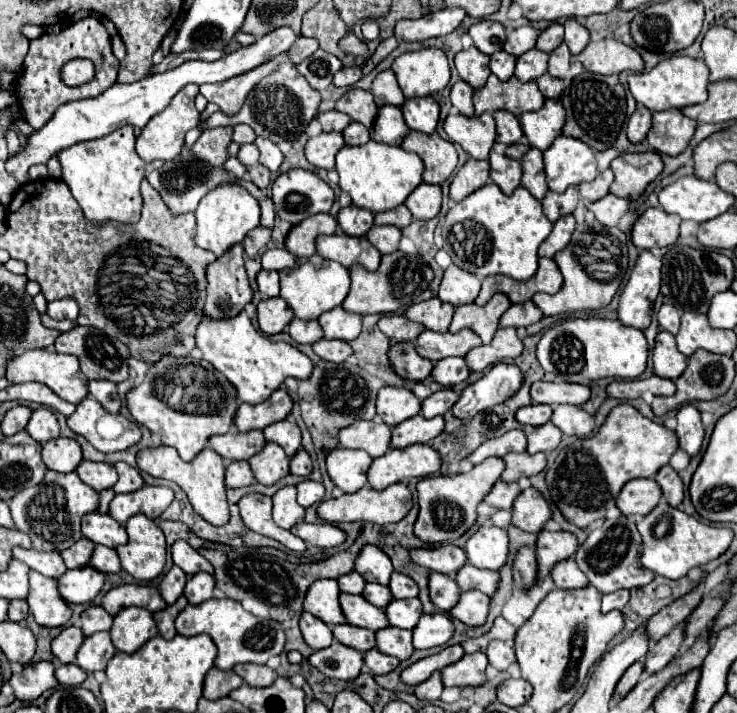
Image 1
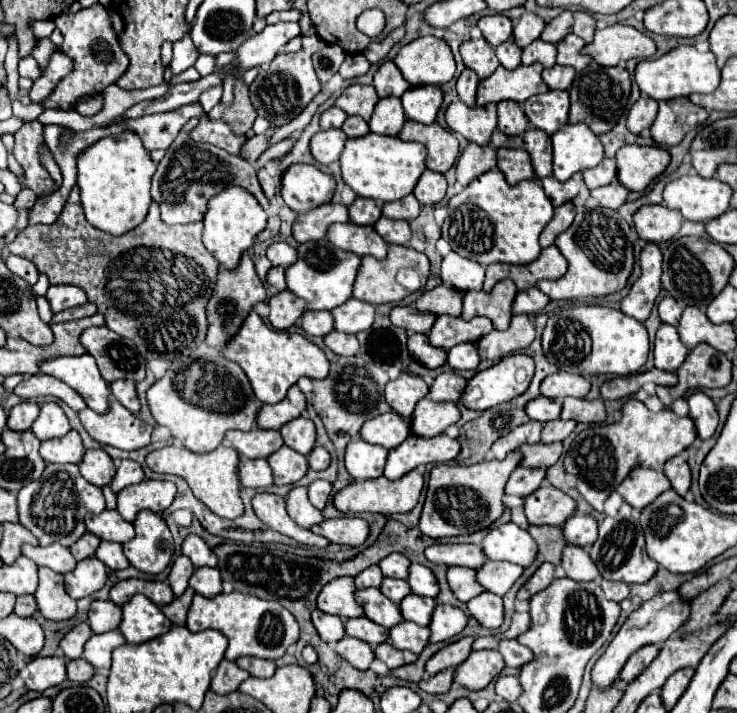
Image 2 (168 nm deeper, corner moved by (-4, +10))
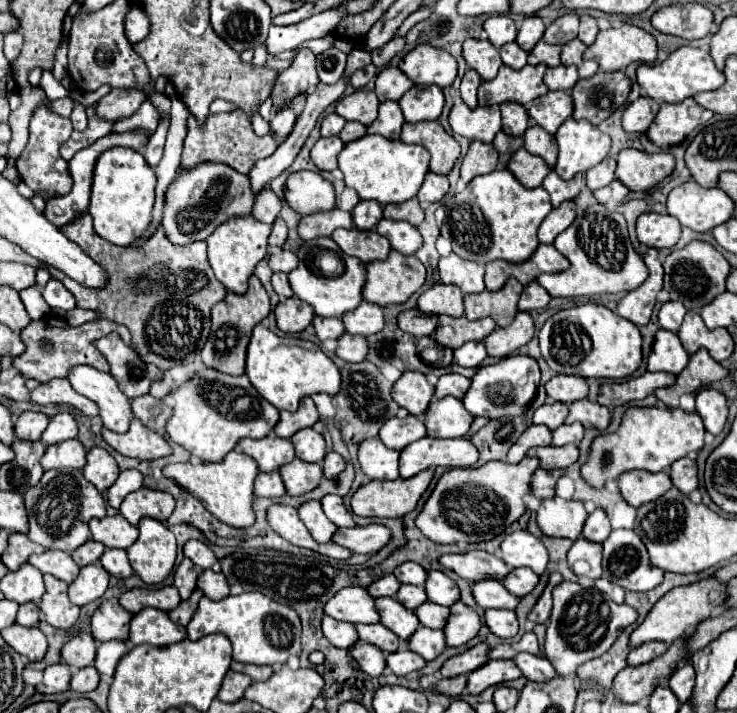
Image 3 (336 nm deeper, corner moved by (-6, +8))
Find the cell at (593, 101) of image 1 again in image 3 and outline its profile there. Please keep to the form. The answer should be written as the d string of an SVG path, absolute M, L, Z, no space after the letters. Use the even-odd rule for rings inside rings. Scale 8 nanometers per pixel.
M597 72L591 78L579 80L573 90L573 118L589 120L599 126L617 108L621 108L629 96L631 80L625 72Z

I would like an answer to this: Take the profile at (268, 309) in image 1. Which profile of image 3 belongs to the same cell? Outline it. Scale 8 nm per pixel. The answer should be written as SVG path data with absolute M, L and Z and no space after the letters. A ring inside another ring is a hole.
M291 296L291 298L281 300L277 304L277 308L275 308L277 328L281 332L287 332L287 334L303 332L311 324L313 316L315 316L313 308L309 308L309 304L305 304L297 296Z

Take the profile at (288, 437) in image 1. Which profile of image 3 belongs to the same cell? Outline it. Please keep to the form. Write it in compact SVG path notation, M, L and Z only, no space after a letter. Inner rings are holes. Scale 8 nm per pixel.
M303 428L295 436L291 436L295 446L295 456L305 462L321 462L325 456L325 440L313 428Z

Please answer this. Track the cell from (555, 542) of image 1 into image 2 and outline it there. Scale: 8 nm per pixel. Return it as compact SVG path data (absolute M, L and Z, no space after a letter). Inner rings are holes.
M575 514L565 522L563 534L567 544L591 546L591 542L595 542L597 538L597 520L589 514Z

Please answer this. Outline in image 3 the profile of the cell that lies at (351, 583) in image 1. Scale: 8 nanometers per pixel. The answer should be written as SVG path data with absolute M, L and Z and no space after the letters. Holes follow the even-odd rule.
M385 574L383 578L379 578L379 580L375 580L373 584L369 584L369 586L367 586L367 592L369 592L369 596L373 596L373 598L377 598L377 596L395 596L399 586L401 586L401 584L397 582L397 578L395 578L393 574Z

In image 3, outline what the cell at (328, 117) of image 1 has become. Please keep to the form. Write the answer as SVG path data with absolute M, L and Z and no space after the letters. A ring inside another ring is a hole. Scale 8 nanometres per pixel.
M329 114L321 122L321 136L335 136L343 130L343 126L345 126L345 118L341 118L339 114Z

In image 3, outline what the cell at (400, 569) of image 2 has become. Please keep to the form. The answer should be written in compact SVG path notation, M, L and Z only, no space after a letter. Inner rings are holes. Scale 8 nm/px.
M403 562L393 570L393 574L401 584L413 584L413 586L425 584L425 568L415 562Z

